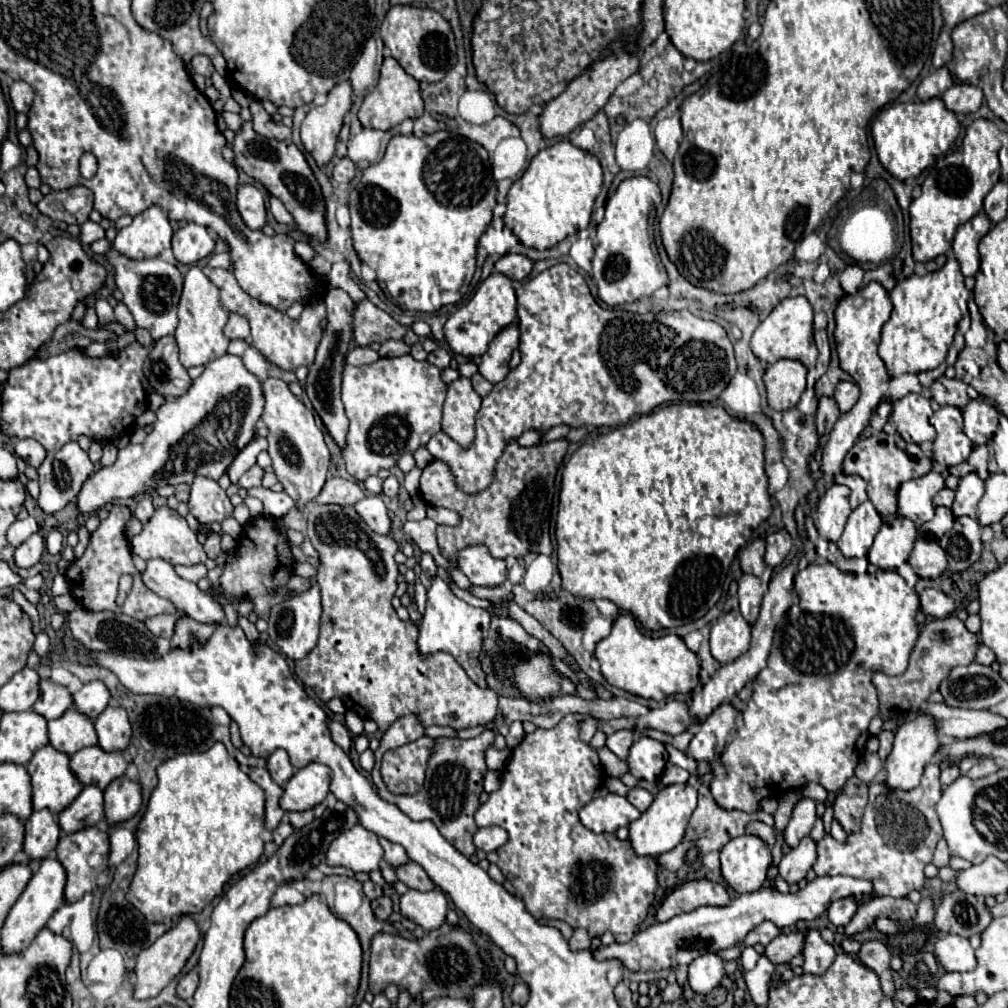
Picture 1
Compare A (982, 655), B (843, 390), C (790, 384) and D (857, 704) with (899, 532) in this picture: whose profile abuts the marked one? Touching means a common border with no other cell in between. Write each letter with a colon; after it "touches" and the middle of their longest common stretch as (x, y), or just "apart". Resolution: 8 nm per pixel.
A: apart
B: apart
C: apart
D: touches (888, 569)

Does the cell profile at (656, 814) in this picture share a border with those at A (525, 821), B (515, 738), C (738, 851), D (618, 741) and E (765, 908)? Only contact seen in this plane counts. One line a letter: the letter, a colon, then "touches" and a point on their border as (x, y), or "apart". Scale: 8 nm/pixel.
A: touches (639, 854)
B: apart
C: apart
D: apart
E: apart

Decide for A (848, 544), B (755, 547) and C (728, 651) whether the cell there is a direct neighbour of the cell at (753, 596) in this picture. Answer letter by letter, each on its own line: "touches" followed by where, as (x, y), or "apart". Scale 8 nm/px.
A: apart
B: touches (752, 574)
C: touches (744, 617)

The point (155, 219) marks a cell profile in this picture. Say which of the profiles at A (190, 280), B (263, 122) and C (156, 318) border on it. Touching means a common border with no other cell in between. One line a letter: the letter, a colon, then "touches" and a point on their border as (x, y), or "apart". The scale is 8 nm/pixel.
A: apart
B: apart
C: touches (134, 259)

